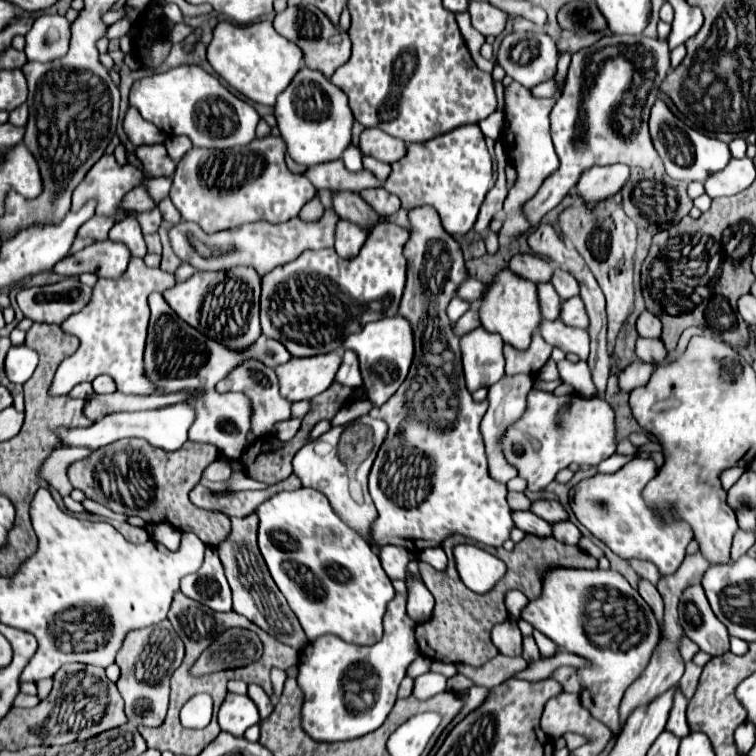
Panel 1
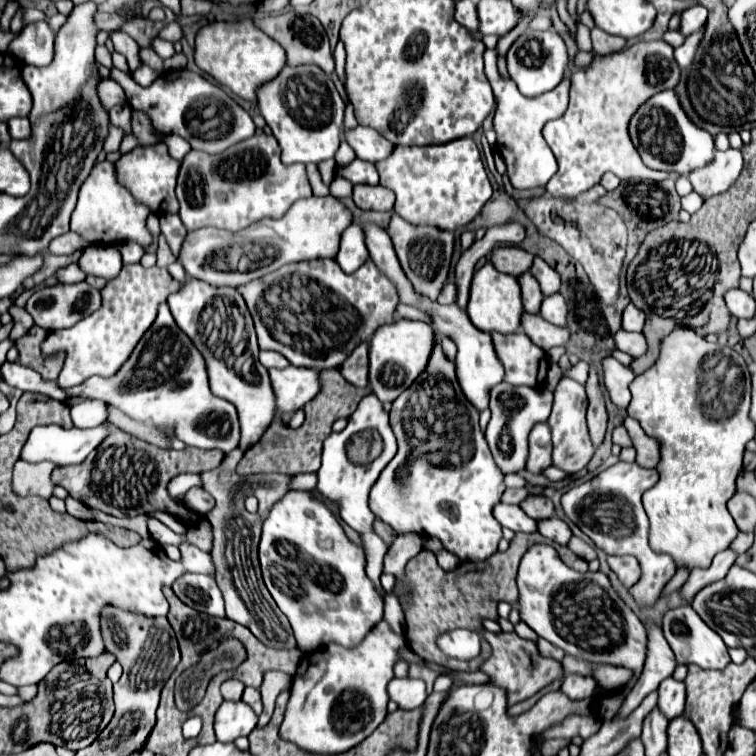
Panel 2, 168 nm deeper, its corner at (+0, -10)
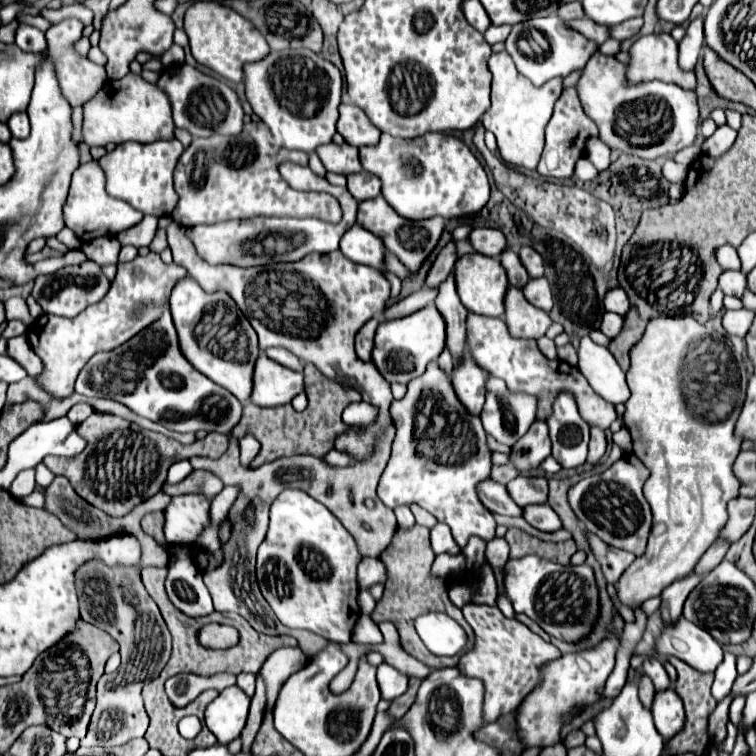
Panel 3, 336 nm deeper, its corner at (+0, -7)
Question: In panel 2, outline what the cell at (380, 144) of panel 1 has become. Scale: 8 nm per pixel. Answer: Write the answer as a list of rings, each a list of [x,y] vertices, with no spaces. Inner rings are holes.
[[[355,127],[351,131],[343,131],[343,137],[353,147],[355,155],[363,161],[369,161],[369,163],[377,163],[377,161],[387,159],[395,149],[393,143],[385,141],[377,131],[367,129],[367,127]]]

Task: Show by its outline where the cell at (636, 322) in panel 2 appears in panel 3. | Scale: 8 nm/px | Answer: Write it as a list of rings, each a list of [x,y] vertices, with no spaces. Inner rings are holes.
[[[611,288],[607,294],[605,294],[605,310],[609,312],[615,312],[619,316],[625,316],[625,312],[629,310],[629,298],[625,294],[623,288]]]

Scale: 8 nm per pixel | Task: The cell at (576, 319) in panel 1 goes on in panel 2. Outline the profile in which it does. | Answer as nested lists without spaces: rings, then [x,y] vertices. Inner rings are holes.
[[[559,293],[545,297],[545,303],[541,305],[541,317],[557,327],[567,327],[567,317],[569,317],[567,301]]]

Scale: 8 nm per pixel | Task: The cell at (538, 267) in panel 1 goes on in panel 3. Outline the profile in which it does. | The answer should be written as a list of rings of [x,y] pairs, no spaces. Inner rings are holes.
[[[473,228],[469,234],[469,242],[477,252],[485,256],[499,256],[507,246],[505,236],[495,228]]]

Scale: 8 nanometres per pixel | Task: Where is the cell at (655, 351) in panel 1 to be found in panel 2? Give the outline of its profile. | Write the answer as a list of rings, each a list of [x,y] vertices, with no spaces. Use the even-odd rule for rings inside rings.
[[[621,329],[615,335],[615,339],[617,339],[617,349],[629,353],[633,359],[637,359],[639,355],[645,355],[645,351],[647,351],[647,341],[641,333],[629,333],[629,331]]]

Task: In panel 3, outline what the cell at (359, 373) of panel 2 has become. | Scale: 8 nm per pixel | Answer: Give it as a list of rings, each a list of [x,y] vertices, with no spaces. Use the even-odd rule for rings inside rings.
[[[375,314],[369,322],[365,322],[365,326],[357,332],[355,336],[355,350],[357,350],[357,356],[361,360],[371,360],[371,350],[373,350],[373,338],[375,338],[375,330],[381,322],[381,316]]]

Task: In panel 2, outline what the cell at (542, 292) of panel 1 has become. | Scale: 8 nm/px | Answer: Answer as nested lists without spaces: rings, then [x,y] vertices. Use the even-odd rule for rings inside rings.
[[[529,273],[529,275],[521,275],[519,283],[521,283],[525,311],[537,315],[541,311],[541,303],[543,303],[543,293],[541,293],[541,287],[539,287],[537,279]]]

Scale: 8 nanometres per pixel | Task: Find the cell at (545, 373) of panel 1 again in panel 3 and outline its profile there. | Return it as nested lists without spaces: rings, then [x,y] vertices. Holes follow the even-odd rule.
[[[559,394],[553,404],[553,416],[546,421],[553,442],[553,456],[563,468],[585,464],[589,426],[579,416],[571,394]]]

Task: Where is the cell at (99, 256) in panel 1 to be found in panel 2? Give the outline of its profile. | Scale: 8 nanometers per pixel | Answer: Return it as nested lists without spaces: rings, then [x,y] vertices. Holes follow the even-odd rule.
[[[95,245],[87,247],[79,259],[79,269],[85,275],[103,277],[105,281],[113,281],[121,271],[121,253],[113,245]]]

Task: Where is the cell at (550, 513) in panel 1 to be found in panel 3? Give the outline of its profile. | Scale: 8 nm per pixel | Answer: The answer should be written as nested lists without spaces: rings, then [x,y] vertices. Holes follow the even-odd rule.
[[[517,476],[507,482],[507,492],[521,508],[527,504],[543,504],[547,502],[547,478],[543,476]]]

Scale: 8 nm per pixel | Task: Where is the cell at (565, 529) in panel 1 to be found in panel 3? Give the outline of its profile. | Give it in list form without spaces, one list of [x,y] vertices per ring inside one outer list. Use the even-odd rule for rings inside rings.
[[[529,504],[523,508],[523,518],[537,530],[555,532],[561,528],[561,520],[549,504]]]

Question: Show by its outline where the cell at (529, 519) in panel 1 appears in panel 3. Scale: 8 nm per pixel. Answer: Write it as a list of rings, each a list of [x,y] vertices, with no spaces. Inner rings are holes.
[[[487,478],[477,484],[477,494],[483,506],[491,512],[503,514],[503,516],[521,516],[521,508],[513,504],[509,494],[505,492],[505,486],[495,482],[493,478]]]

